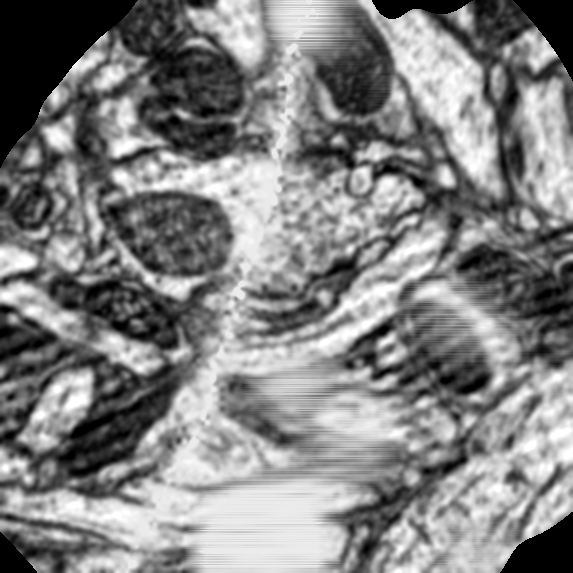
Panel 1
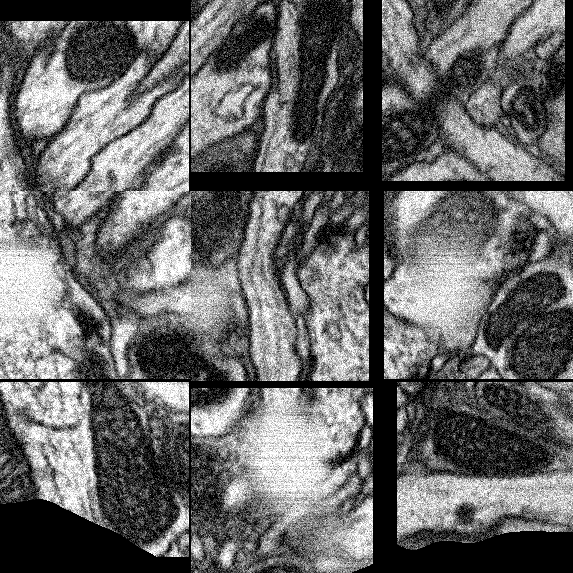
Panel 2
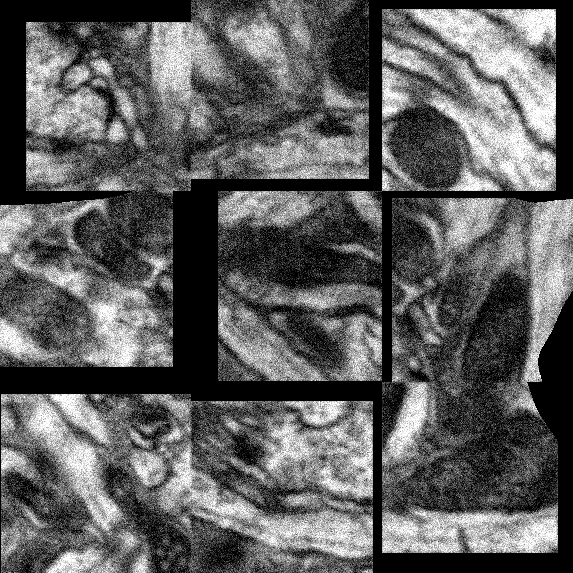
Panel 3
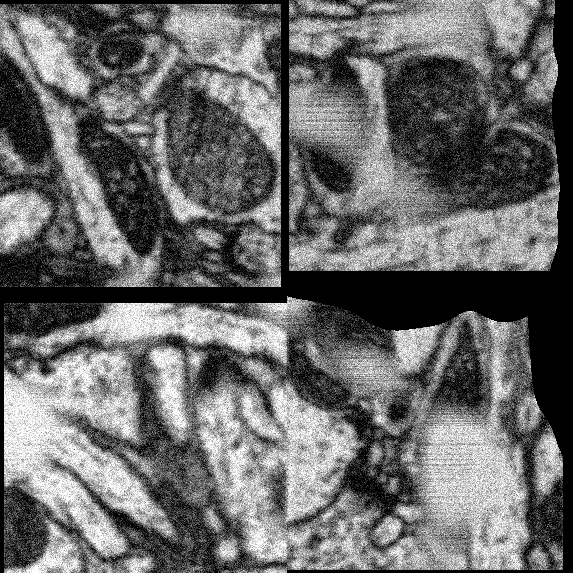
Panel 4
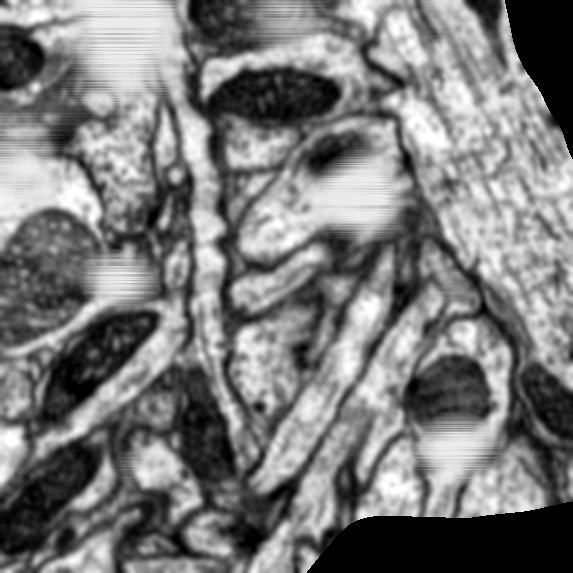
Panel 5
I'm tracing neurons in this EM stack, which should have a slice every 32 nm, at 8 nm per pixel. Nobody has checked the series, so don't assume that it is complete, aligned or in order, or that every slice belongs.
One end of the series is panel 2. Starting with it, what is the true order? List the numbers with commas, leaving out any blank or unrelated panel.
2, 3, 1, 4, 5

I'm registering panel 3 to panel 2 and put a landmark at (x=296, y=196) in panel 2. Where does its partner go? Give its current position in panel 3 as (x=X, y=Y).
(x=211, y=479)

